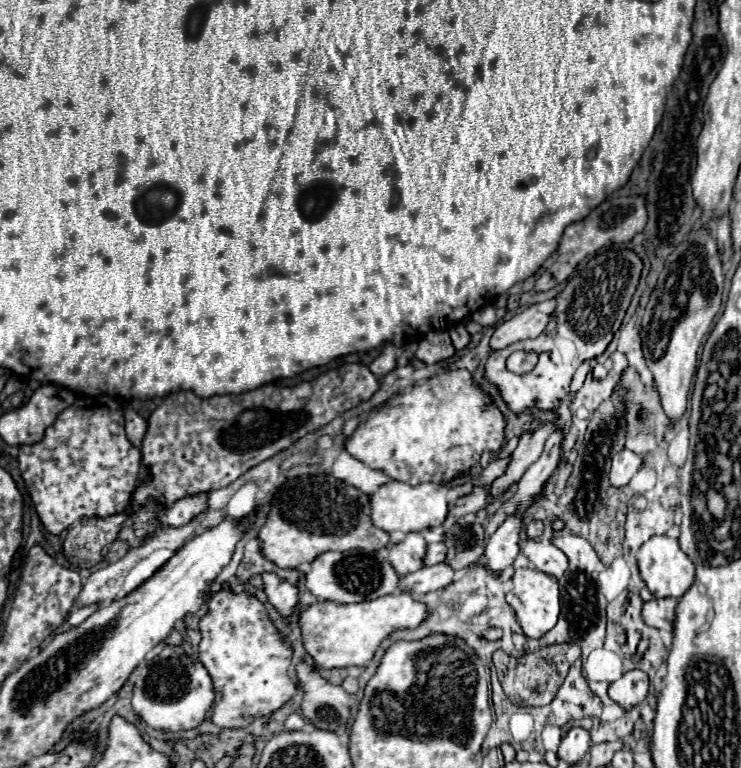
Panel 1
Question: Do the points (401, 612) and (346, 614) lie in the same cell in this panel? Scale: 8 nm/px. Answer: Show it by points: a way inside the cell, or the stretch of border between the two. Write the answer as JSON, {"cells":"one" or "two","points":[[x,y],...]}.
{"cells":"one","points":[[375,622]]}

